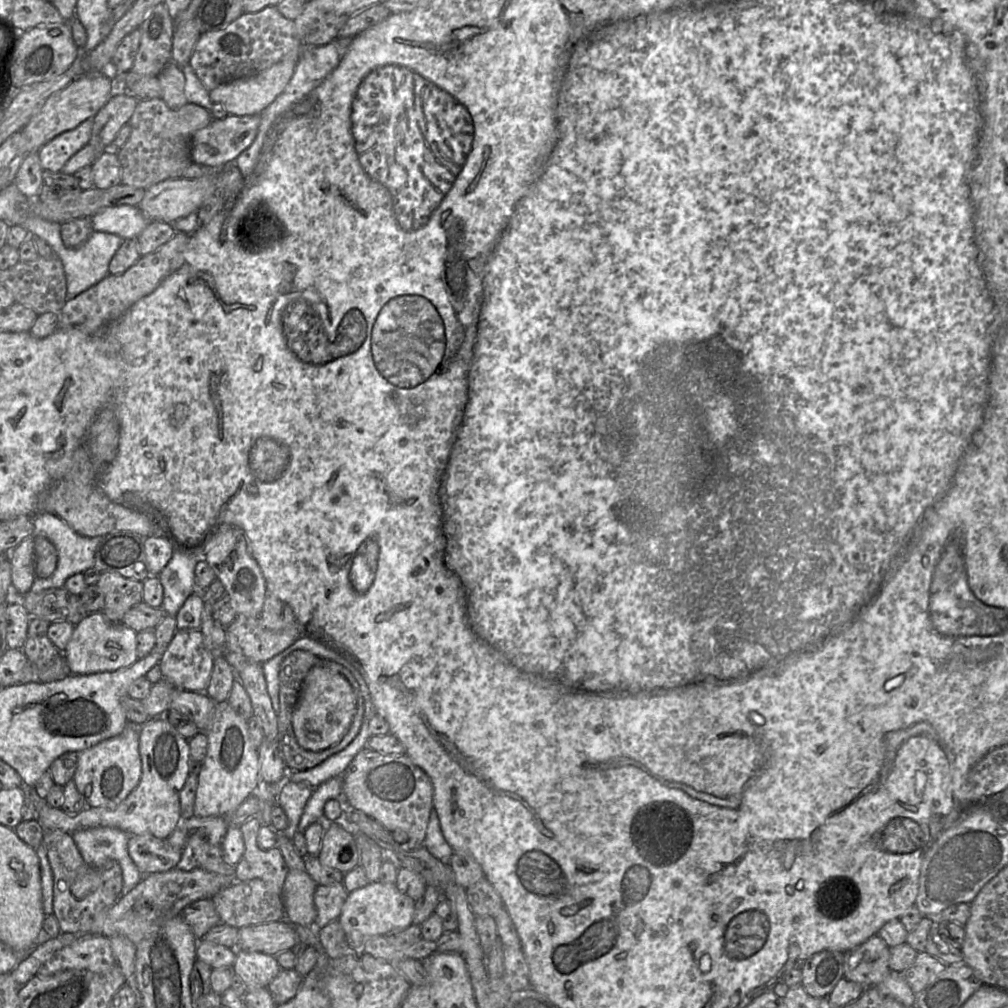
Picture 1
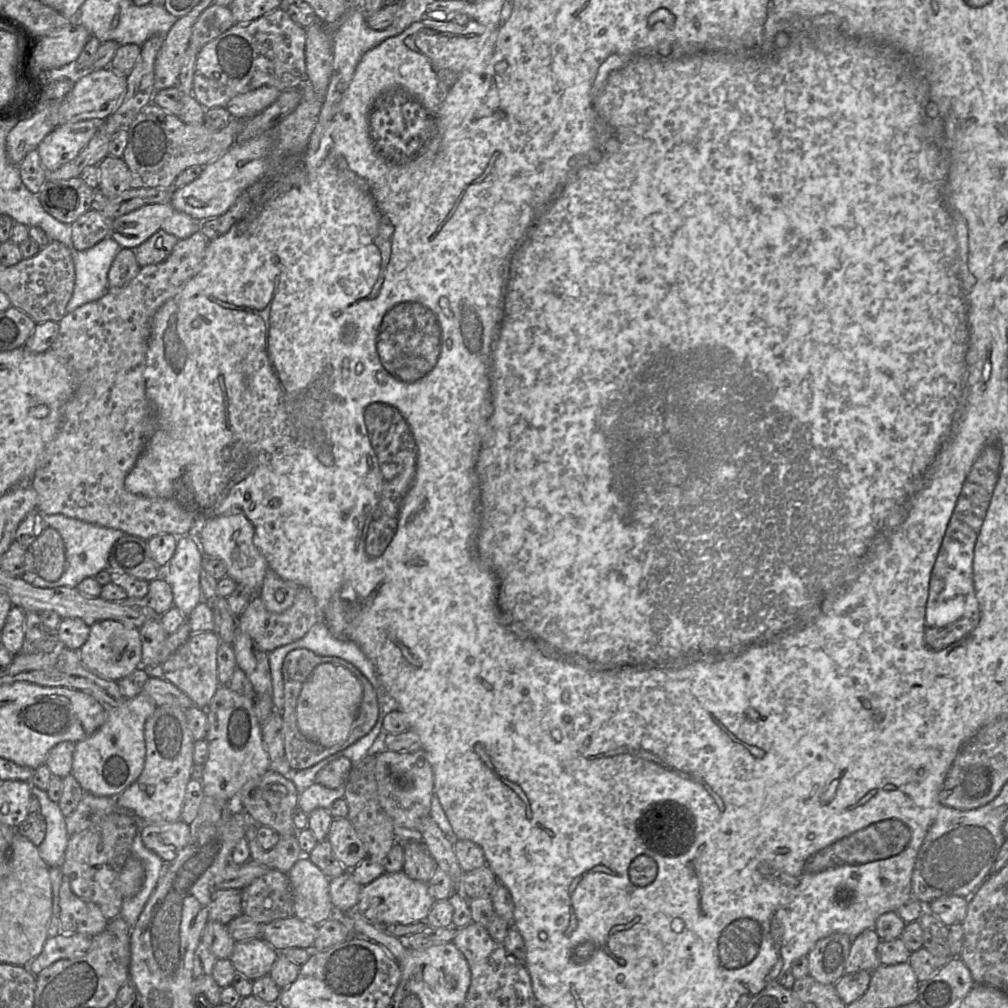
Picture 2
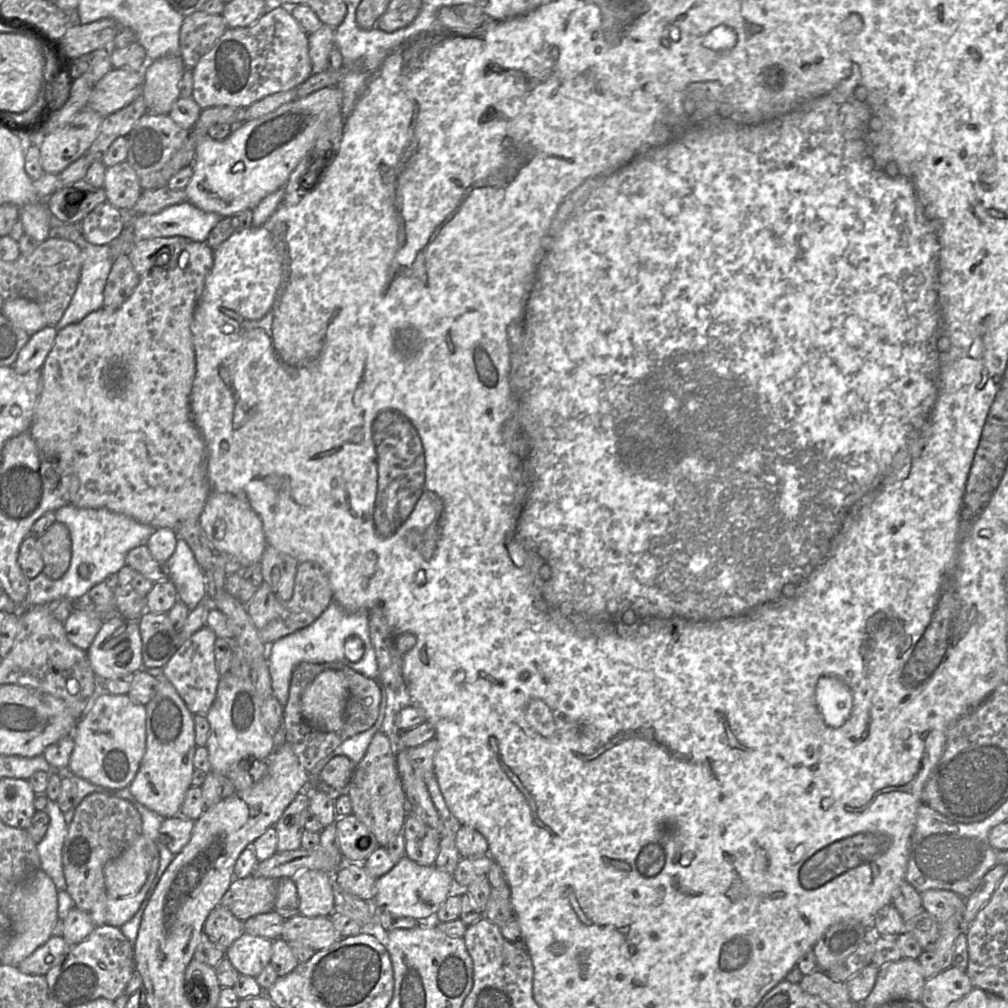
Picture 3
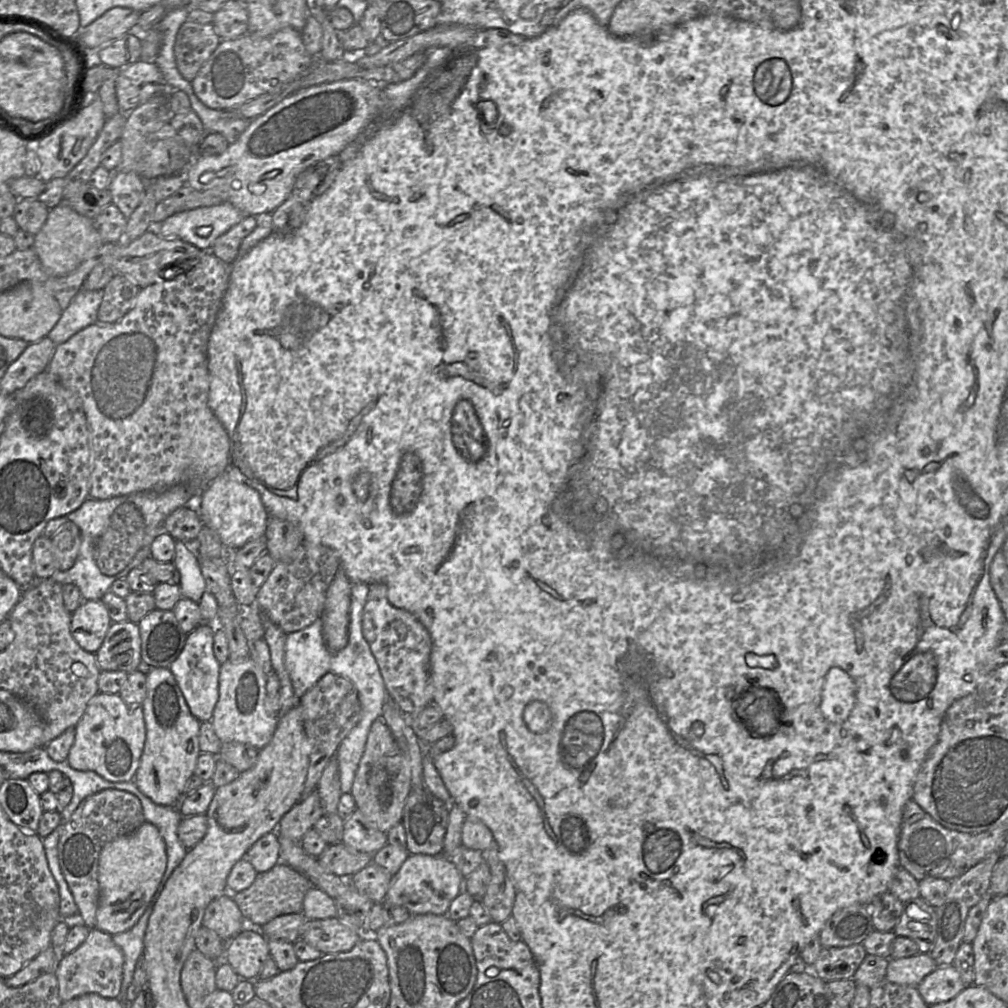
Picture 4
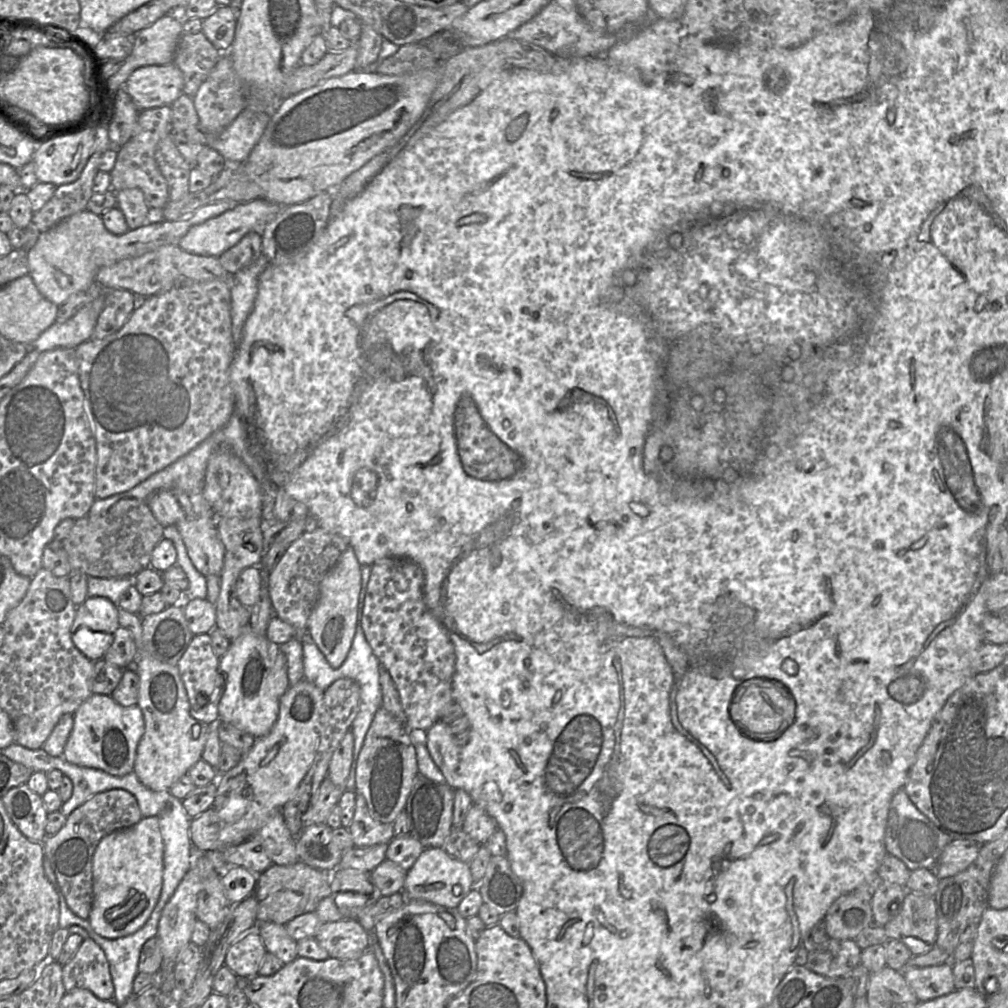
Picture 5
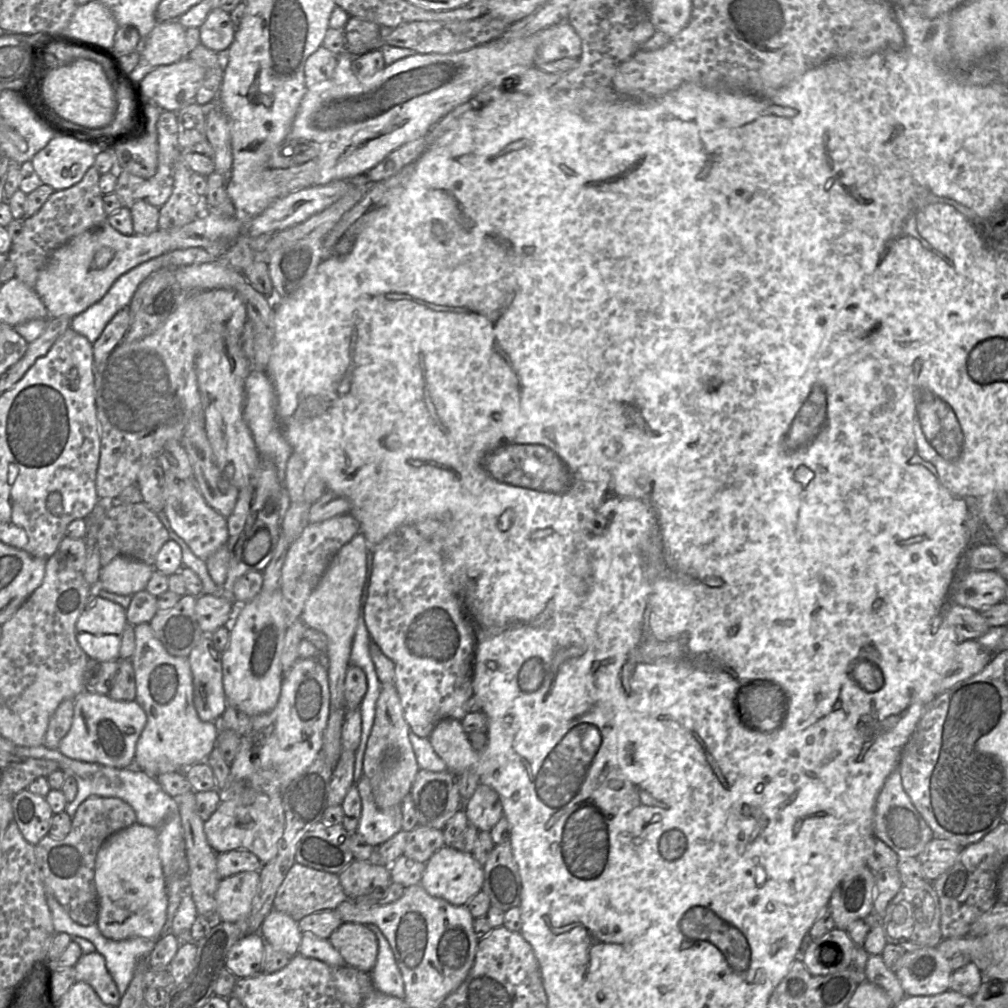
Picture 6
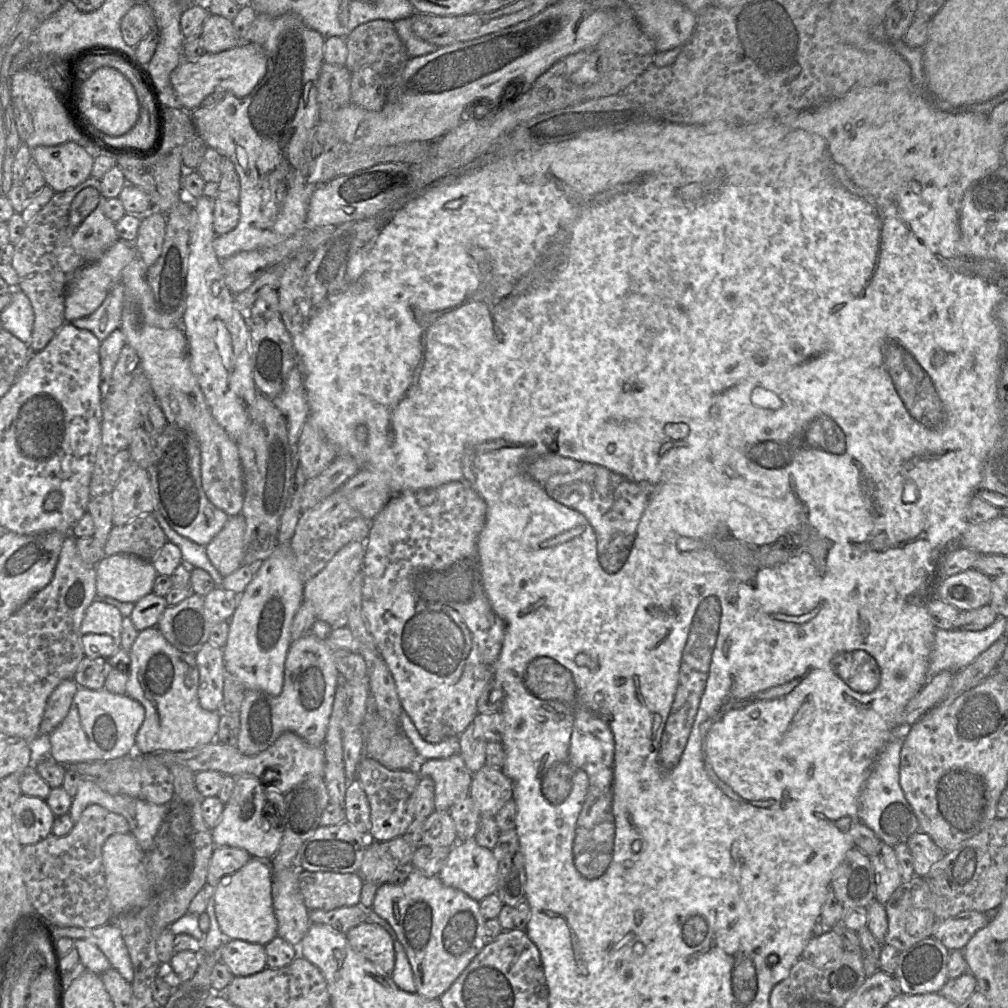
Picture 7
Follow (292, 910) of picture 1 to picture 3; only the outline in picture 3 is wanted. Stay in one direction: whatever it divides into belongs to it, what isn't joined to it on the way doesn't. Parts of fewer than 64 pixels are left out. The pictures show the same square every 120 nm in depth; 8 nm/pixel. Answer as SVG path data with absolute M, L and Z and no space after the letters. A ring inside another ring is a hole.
M309 870L300 873L293 881L300 915L309 918L328 917L334 912L333 878L328 873Z

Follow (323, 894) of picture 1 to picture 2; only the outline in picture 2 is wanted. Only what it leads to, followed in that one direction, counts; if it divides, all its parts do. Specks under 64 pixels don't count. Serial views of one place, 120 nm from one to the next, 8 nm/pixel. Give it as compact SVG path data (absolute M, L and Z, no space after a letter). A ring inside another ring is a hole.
M351 870L330 880L329 894L336 914L345 914L355 907L363 886L355 882Z

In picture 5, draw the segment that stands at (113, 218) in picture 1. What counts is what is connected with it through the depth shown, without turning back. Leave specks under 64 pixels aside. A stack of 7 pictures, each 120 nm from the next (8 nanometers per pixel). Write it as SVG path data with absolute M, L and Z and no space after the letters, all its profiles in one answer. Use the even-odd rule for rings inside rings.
M255 199L239 204L215 218L191 227L181 238L178 246L190 254L219 257L223 252L236 245L247 233L259 231L281 210L281 205L268 202L264 199Z

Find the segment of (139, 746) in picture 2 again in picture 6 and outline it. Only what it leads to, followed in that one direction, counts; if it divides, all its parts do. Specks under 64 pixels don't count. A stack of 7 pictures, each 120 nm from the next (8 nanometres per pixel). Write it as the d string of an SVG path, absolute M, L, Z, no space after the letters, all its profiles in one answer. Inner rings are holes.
M83 691L75 698L70 730L60 741L58 751L68 758L96 763L118 769L134 764L137 740L144 729L147 716L134 701L116 701L109 695Z

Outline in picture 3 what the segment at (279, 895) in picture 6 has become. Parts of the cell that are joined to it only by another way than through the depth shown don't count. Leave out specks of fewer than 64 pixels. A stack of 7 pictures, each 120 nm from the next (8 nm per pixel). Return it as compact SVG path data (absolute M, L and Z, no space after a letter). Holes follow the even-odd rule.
M252 875L243 879L233 879L220 905L243 922L255 915L272 912L278 880Z

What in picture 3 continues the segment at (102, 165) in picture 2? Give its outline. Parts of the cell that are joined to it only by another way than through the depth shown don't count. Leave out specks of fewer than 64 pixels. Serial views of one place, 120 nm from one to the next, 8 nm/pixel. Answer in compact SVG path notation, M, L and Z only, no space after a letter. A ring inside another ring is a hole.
M127 161L106 168L103 189L106 202L126 214L131 213L143 191L134 169Z

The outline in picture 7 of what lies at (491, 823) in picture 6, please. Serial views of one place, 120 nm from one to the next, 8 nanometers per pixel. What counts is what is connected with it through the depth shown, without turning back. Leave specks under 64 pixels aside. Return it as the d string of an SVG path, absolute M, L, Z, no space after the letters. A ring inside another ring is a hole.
M485 764L473 774L469 795L480 815L494 817L512 798L512 782L501 769Z

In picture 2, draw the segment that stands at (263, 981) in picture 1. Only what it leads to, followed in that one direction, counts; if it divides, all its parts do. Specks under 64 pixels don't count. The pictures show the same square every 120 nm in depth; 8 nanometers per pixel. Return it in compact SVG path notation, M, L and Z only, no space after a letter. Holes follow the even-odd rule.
M262 938L236 942L229 958L237 973L251 981L269 975L279 952Z

